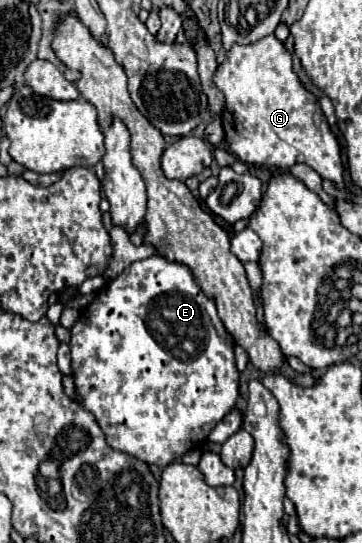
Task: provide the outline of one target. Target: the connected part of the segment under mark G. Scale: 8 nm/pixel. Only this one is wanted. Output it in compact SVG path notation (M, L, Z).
M275 35L259 39L251 45L233 45L231 51L227 53L227 61L217 67L213 81L217 89L225 95L225 111L223 111L225 139L229 143L229 149L243 163L275 165L283 169L293 167L297 163L305 163L311 169L315 169L323 179L331 179L339 189L345 189L345 183L341 179L343 165L339 155L339 143L325 121L319 101L299 83L299 77L293 73L291 55L285 51L283 43L275 39Z

